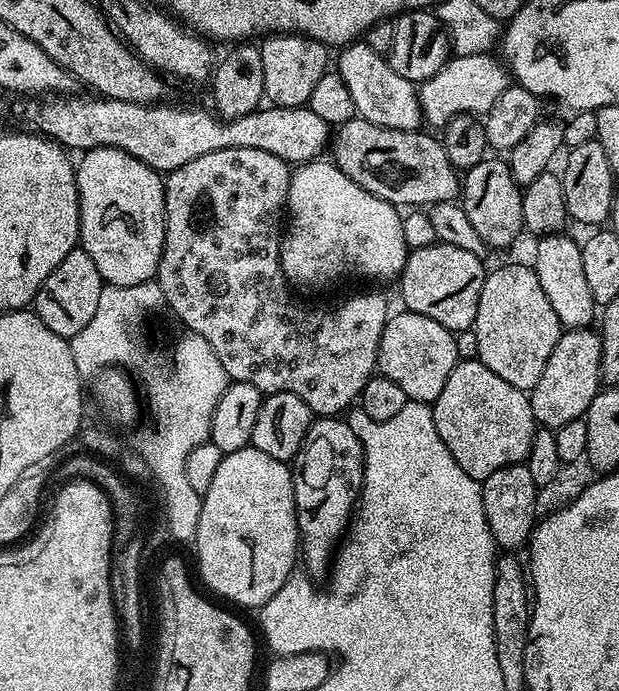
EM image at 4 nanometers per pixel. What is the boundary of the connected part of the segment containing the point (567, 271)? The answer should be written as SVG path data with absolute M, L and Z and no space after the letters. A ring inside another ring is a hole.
M564 235L542 236L535 241L534 267L538 274L538 282L542 282L542 290L546 293L546 298L550 298L550 306L554 306L554 314L558 314L561 325L565 329L587 328L593 323L592 319L594 319L593 321L597 319L598 306L590 294L590 286L586 282L580 244Z

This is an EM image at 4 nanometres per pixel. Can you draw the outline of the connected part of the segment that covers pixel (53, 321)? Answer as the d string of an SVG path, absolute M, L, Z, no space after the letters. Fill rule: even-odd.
M77 246L66 254L66 258L62 258L62 262L58 262L58 266L54 266L54 270L50 270L50 278L42 282L34 301L35 314L46 322L50 330L54 330L54 334L70 338L86 327L90 318L94 318L94 313L98 311L98 297L102 295L104 286L102 274L94 266L90 254Z

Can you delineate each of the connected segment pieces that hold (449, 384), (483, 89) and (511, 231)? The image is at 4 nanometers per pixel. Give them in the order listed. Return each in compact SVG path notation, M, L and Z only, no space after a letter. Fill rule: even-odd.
M478 358L456 361L454 370L450 370L450 378L446 378L446 386L442 386L442 394L438 394L431 406L438 438L446 442L446 450L454 454L454 462L458 462L458 466L462 466L462 470L466 470L470 478L483 482L487 476L494 474L494 470L502 470L502 466L527 461L532 439L538 430L529 393L498 378L498 374L494 374L494 370L490 370L490 366L486 366Z
M483 52L469 56L453 55L429 80L419 85L421 114L425 125L433 124L436 130L443 129L455 116L483 114L498 102L502 90L510 87L510 73L495 55Z
M485 158L479 160L473 168L467 169L462 176L462 207L466 218L470 218L470 226L474 226L474 234L482 238L489 248L508 248L520 232L525 231L522 218L522 190L514 182L514 174L510 174L507 159Z

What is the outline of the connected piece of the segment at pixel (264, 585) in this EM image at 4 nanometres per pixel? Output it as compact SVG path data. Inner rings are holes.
M251 446L227 453L222 466L218 466L214 473L210 490L202 493L201 517L194 547L201 578L218 595L225 596L229 605L241 604L253 610L263 608L270 598L274 598L274 594L278 594L278 590L282 590L282 586L294 574L295 568L292 567L298 564L300 528L296 525L291 467L285 461L270 458L270 454L262 454L262 450Z

